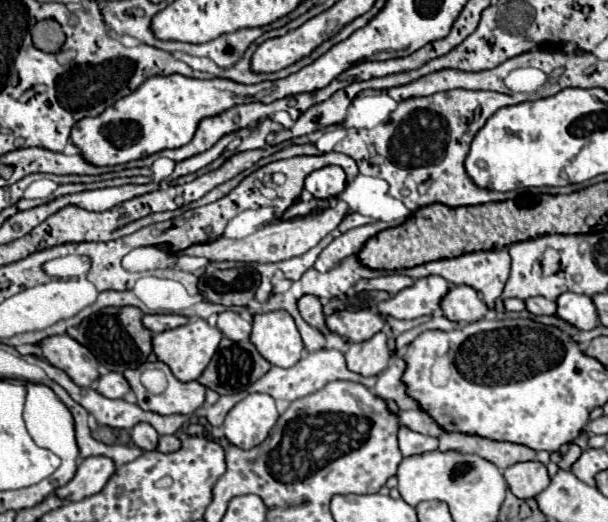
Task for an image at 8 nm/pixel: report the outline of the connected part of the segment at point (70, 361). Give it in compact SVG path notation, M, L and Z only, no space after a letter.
M50 336L40 342L40 348L44 352L44 358L64 370L78 386L90 386L94 380L98 380L98 360L94 360L94 354L78 344L70 336Z

